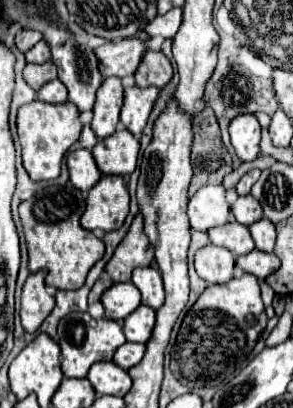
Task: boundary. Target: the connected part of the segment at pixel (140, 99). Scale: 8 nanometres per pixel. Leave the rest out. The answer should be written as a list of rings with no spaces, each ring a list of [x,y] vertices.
[[[138,86],[124,88],[124,106],[120,112],[120,122],[136,138],[140,138],[146,126],[156,96],[158,96],[158,88],[138,88]]]

